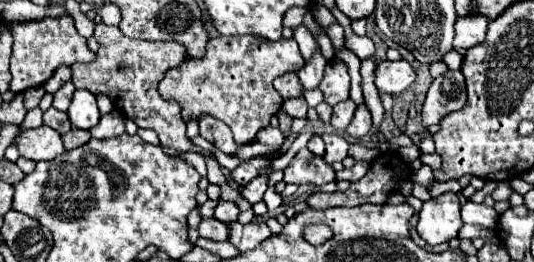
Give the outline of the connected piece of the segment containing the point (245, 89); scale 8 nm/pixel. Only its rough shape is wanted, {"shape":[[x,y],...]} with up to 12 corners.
{"shape":[[294,39],[208,41],[166,73],[184,121],[210,113],[238,145],[282,107],[272,81],[302,65]]}

